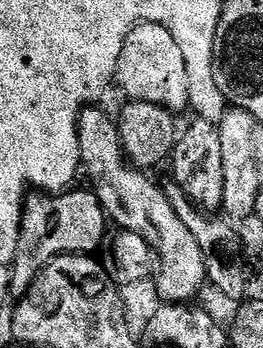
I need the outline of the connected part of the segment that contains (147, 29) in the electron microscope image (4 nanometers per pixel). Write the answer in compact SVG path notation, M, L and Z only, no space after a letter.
M144 23L130 31L120 52L114 81L124 88L125 98L162 105L173 111L189 108L186 59L182 59L182 51L178 43L174 43L174 35L161 25Z

